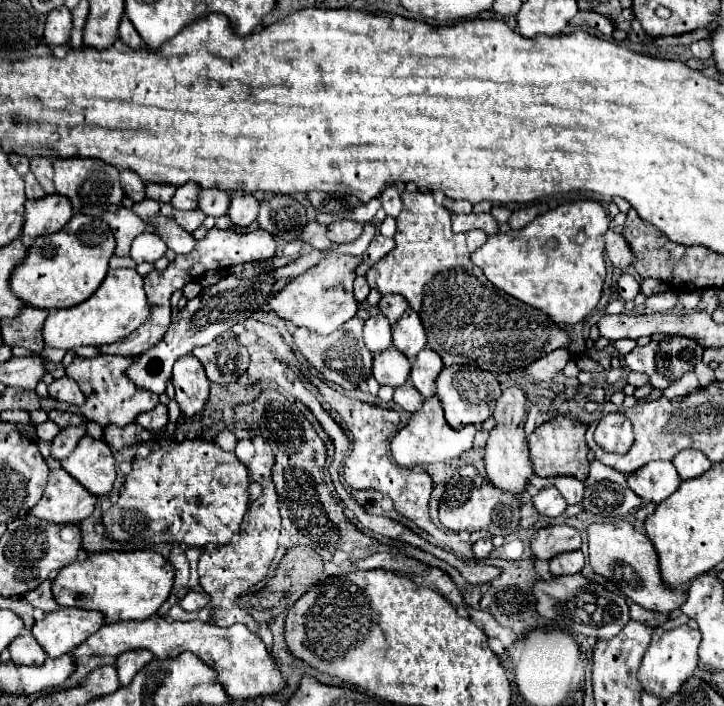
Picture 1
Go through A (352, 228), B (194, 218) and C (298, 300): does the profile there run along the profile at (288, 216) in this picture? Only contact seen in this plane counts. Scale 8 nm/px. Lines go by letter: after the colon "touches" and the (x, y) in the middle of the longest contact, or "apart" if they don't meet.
A: apart
B: apart
C: apart

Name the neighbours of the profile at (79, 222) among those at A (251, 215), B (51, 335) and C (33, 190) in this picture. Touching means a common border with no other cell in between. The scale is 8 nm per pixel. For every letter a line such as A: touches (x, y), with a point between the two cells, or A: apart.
A: apart
B: touches (86, 298)
C: apart

